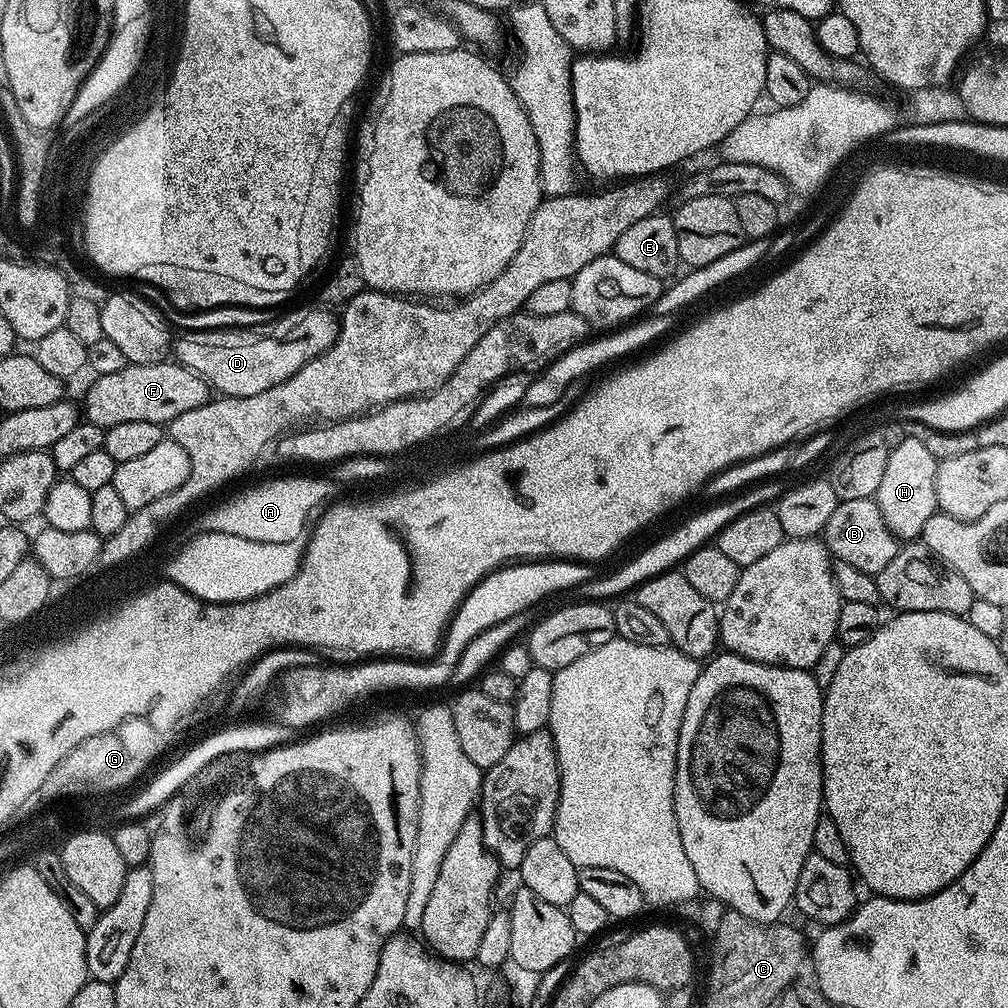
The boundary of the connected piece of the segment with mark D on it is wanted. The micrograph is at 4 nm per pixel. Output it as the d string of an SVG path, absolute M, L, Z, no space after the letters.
M315 307L251 326L185 331L174 340L175 363L197 372L209 389L217 388L220 396L250 398L250 394L262 394L262 390L270 390L270 386L278 386L298 374L306 362L335 342L340 332L337 317L323 307Z

